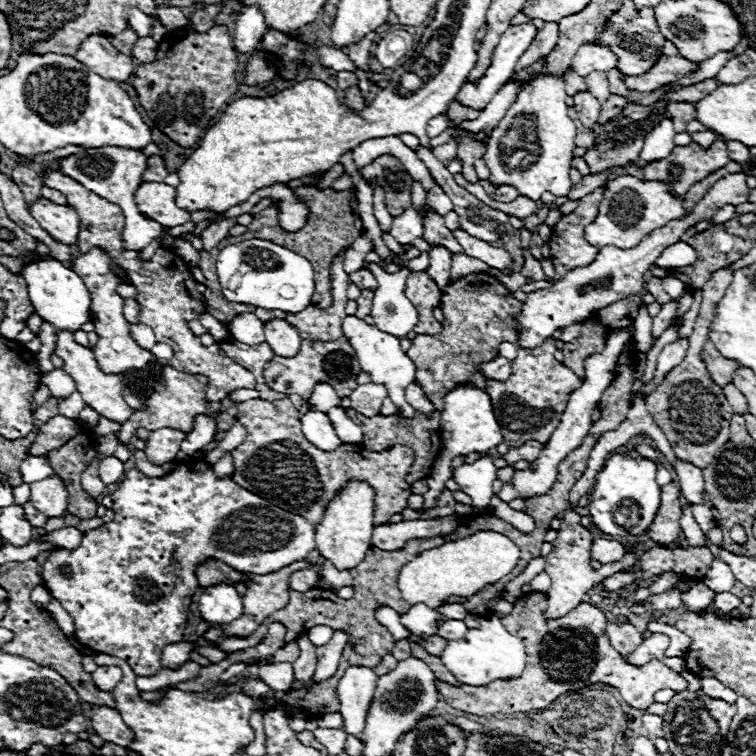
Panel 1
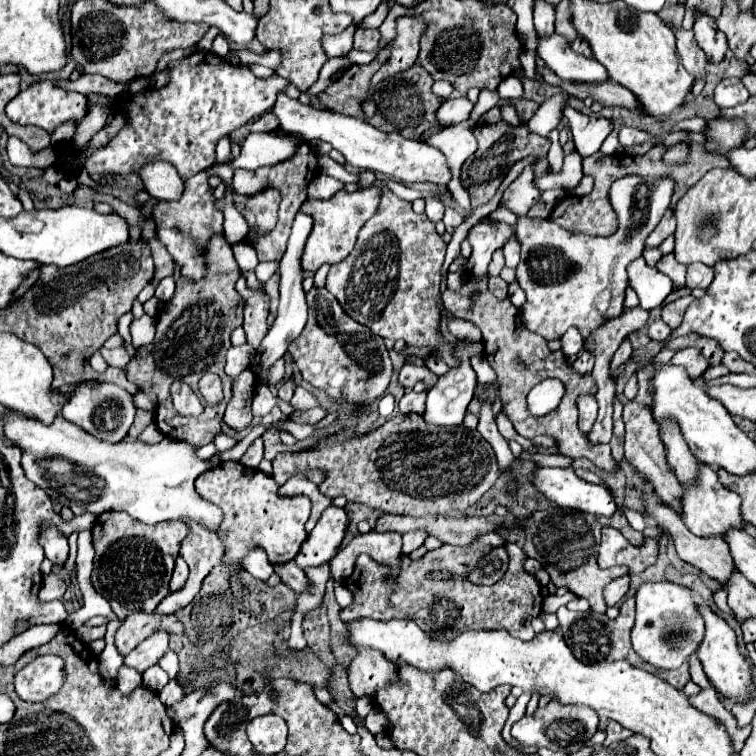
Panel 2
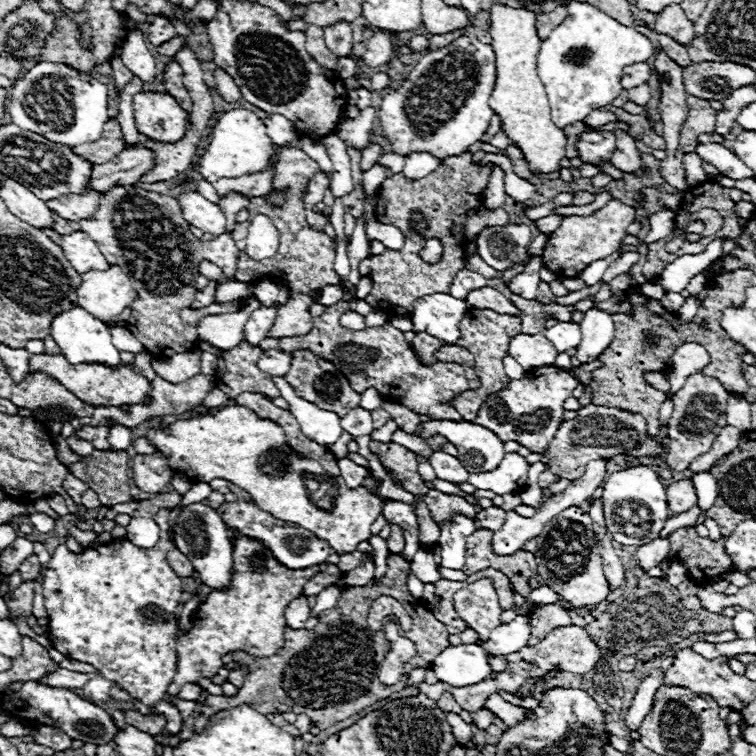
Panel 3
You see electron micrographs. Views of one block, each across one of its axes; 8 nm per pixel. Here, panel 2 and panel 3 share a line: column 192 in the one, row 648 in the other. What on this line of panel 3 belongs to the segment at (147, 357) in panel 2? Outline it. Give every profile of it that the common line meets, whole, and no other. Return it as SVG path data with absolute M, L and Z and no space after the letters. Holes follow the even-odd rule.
M390 554L388 556L388 574L376 582L376 584L366 584L366 586L348 586L342 590L342 596L338 600L338 604L326 612L320 614L320 622L316 624L314 630L300 630L300 634L290 634L290 628L286 626L284 630L284 648L274 654L274 656L268 656L268 658L260 658L260 660L242 660L242 652L236 652L236 654L226 654L222 660L224 662L238 662L240 666L248 668L250 674L246 676L242 688L238 688L238 694L228 698L228 696L206 696L206 700L202 702L200 706L200 714L196 716L196 722L194 722L194 730L196 732L202 732L210 718L224 710L224 708L232 708L232 706L238 706L238 704L246 704L246 706L252 706L256 712L260 714L274 714L274 712L294 712L294 714L306 714L320 730L344 720L344 718L350 718L354 714L358 714L360 710L364 710L366 706L372 706L384 698L388 698L390 694L402 690L404 686L402 684L396 684L396 686L384 686L378 682L378 664L374 660L374 642L372 642L372 632L368 632L368 610L370 610L370 604L382 596L382 594L390 594L394 596L404 608L406 612L412 616L414 620L414 598L410 598L408 590L406 590L406 576L410 572L410 566L408 562L400 556L400 554ZM414 622L410 630L410 640L416 644L416 656L406 666L406 672L412 668L428 666L436 654L440 654L448 646L448 632L424 632L424 622Z

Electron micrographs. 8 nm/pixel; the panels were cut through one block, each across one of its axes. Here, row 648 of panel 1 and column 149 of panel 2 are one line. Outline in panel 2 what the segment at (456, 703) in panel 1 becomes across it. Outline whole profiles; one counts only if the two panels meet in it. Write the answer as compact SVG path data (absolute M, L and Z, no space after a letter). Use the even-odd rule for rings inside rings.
M104 512L102 516L96 518L96 524L92 526L92 536L94 536L94 548L96 548L96 558L94 558L94 570L92 570L92 588L104 596L112 612L124 620L124 616L132 612L154 612L156 606L164 600L164 596L170 592L168 584L172 578L172 568L174 560L180 552L180 540L184 540L188 534L188 526L182 522L160 522L154 526L142 524L134 518L130 518L124 512Z

